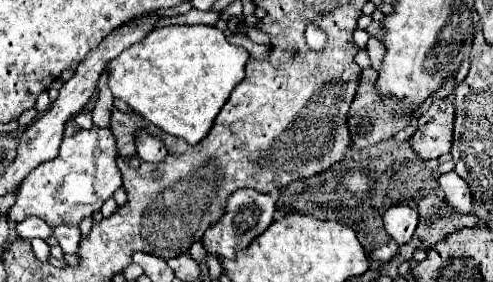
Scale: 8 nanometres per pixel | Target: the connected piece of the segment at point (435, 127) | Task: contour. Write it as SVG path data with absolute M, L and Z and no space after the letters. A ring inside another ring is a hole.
M450 99L434 101L428 111L418 119L416 133L408 139L410 147L422 159L438 159L440 155L450 153L452 143L452 123L454 123L454 105Z

